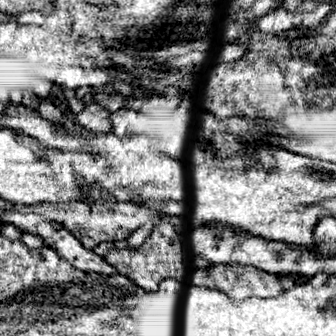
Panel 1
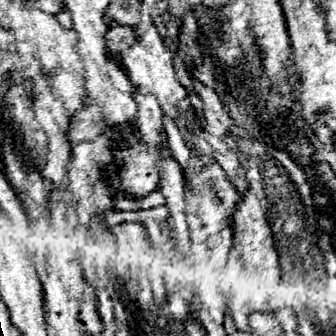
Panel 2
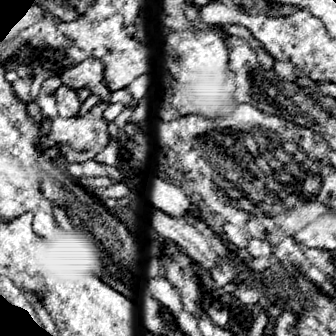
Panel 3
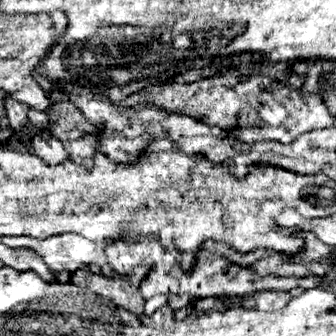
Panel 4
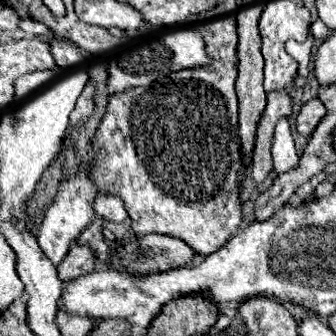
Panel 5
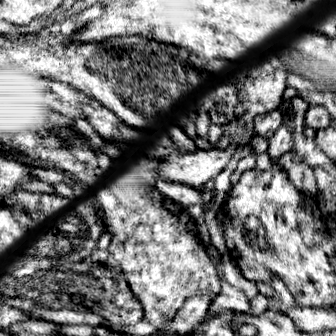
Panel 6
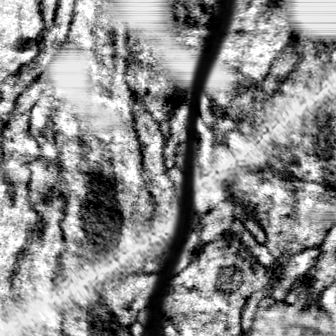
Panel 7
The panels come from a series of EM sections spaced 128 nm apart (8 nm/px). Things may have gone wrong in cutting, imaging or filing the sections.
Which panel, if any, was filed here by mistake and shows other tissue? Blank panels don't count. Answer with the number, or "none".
5

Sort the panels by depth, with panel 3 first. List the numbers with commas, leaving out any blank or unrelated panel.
3, 6, 7, 1, 4, 2

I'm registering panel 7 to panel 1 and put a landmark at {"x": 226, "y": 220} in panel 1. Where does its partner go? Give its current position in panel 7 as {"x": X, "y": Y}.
{"x": 248, "y": 112}

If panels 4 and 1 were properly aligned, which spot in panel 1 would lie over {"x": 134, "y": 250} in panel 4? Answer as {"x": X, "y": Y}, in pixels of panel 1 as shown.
{"x": 153, "y": 232}

